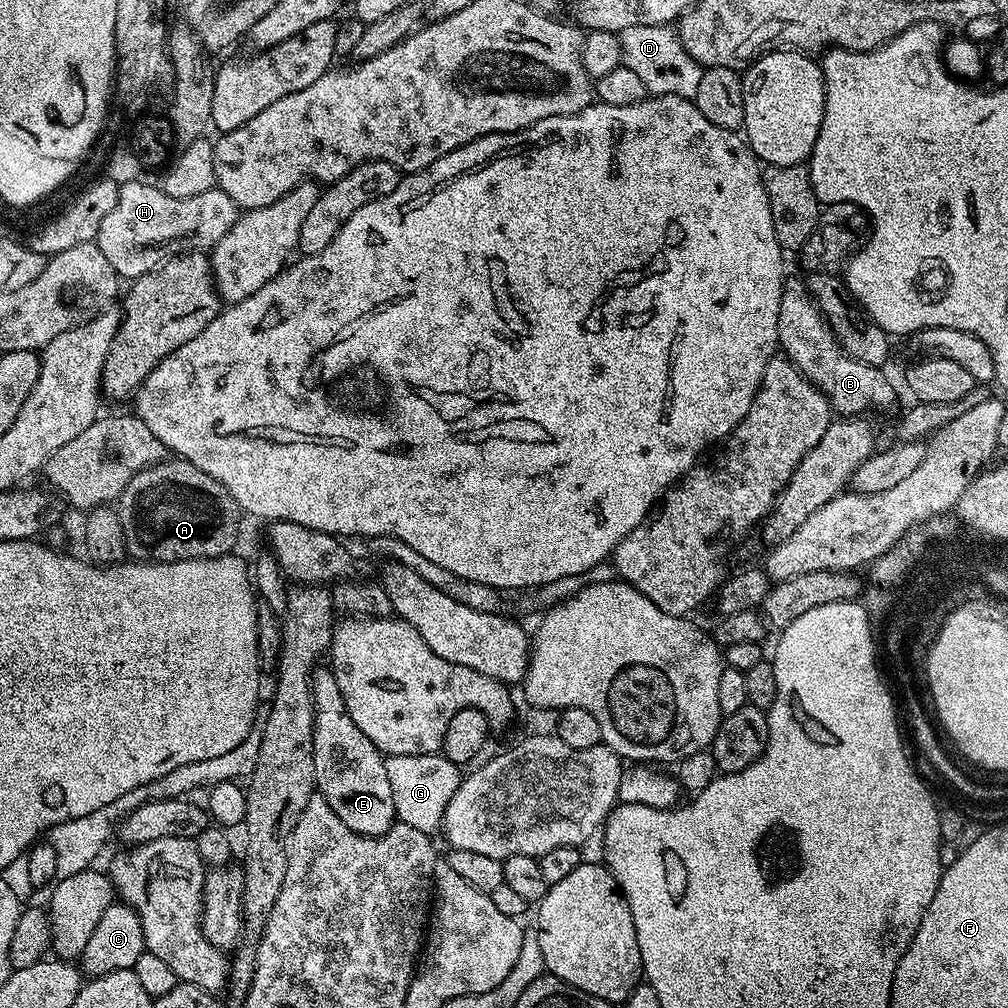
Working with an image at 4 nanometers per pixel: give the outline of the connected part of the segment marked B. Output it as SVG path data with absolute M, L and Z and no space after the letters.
M785 279L784 290L780 293L778 306L779 351L791 360L812 385L824 393L832 403L833 413L844 418L872 414L868 412L888 412L896 404L896 388L888 381L883 367L875 368L866 362L858 362L841 349L838 338L828 325L828 319L820 311L819 304L808 293L808 285L803 279Z

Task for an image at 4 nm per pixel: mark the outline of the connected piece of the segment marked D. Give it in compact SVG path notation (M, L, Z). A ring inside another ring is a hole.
M667 24L658 26L626 26L620 37L620 58L623 67L634 70L642 82L646 82L653 96L687 96L698 94L698 82L702 82L704 69L686 50L680 41L679 31Z

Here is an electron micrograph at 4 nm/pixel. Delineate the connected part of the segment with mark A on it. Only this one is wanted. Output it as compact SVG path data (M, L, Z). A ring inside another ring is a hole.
M165 458L134 474L126 490L122 490L118 511L132 560L165 564L218 558L229 555L240 536L242 513L230 490L218 478L210 478L198 466L179 458Z

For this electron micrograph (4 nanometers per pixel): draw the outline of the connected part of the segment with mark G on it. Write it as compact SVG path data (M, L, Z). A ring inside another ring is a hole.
M440 752L430 755L388 756L384 765L386 778L390 778L390 790L394 793L397 821L428 835L437 833L443 825L446 806L460 786L462 772L459 765L450 762Z

